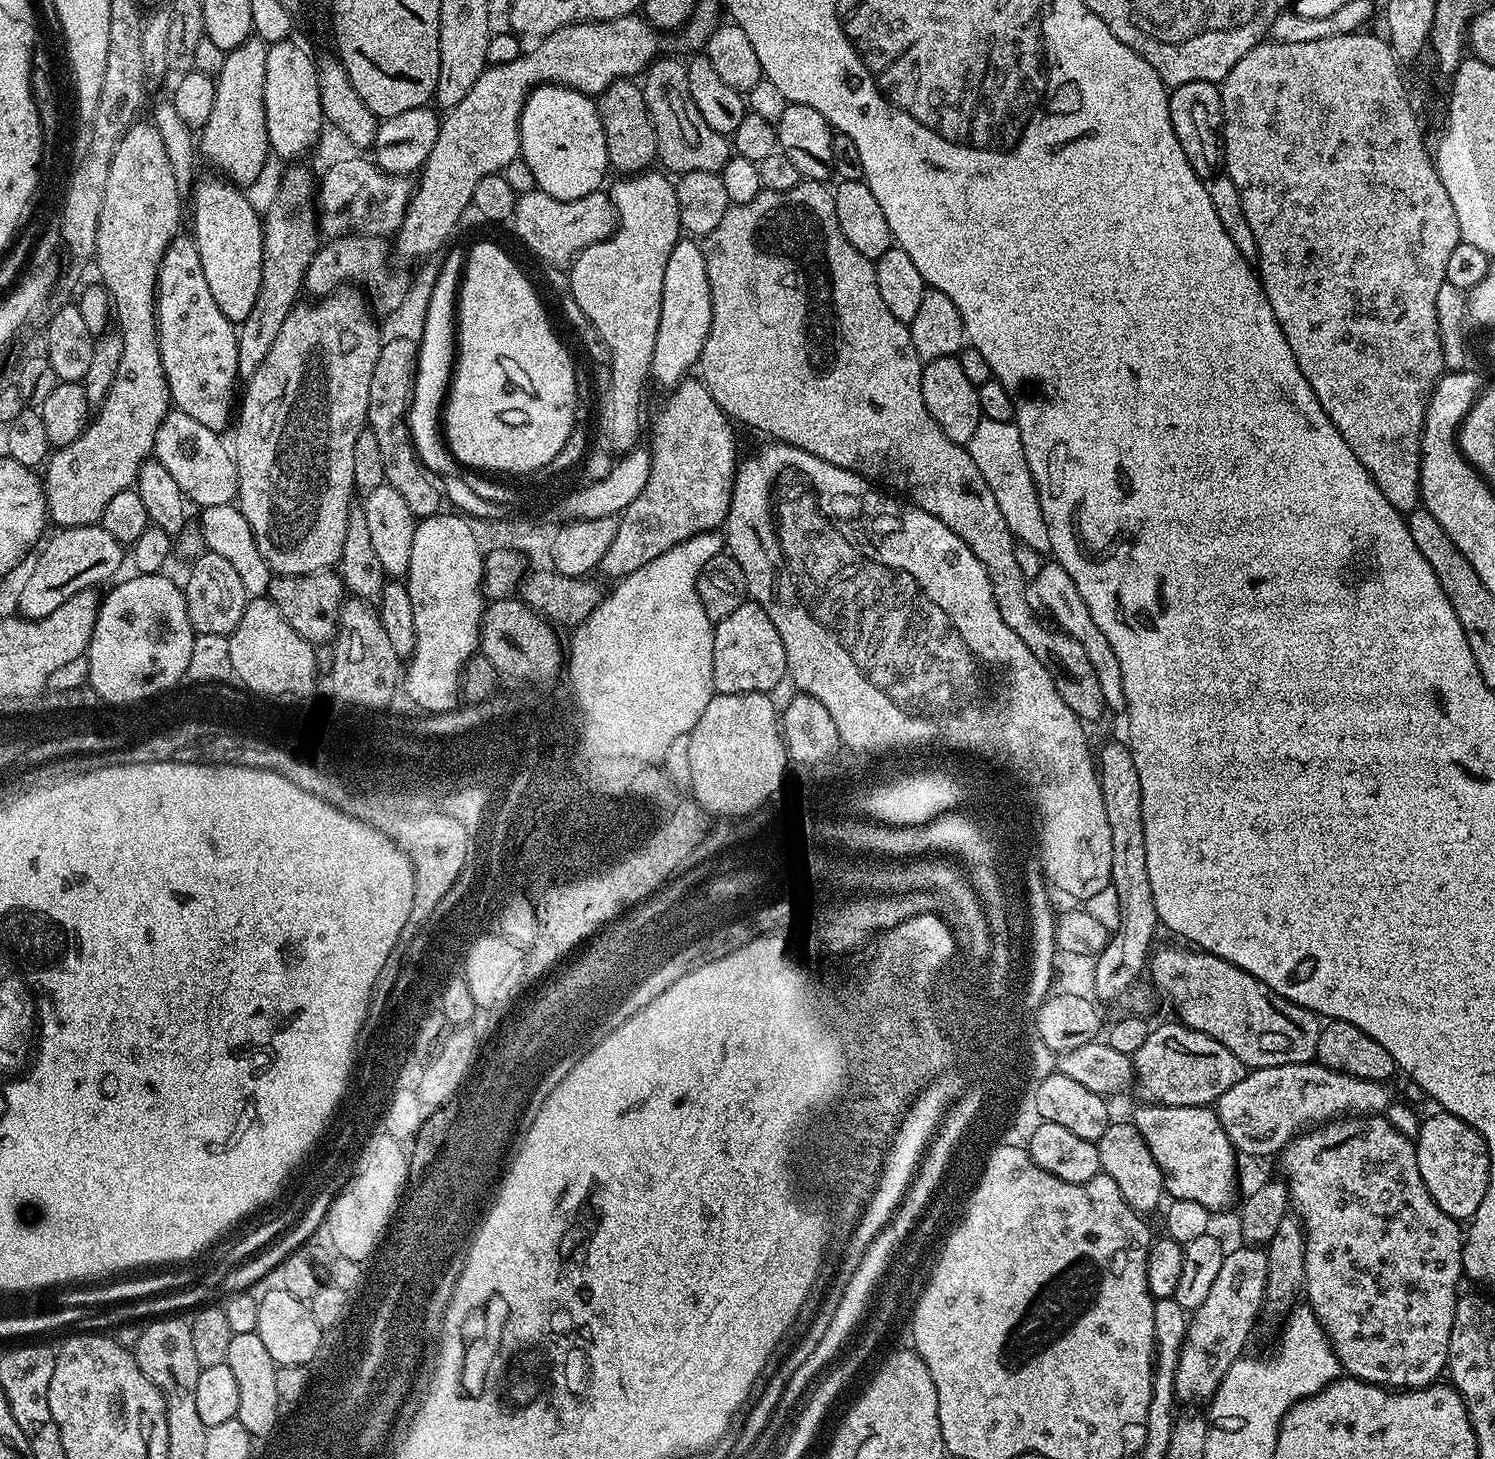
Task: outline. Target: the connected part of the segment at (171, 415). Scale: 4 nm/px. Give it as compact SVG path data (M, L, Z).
M177 408L168 412L158 428L158 434L155 435L154 458L168 470L178 483L178 488L185 499L189 503L194 502L201 509L228 505L236 500L238 474L235 457L231 449L229 447L227 449L220 439L222 438L219 433L207 429L202 422L195 421L190 415Z

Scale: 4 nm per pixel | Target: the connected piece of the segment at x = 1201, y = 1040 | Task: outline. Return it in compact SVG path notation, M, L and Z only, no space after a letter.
M1179 1022L1160 1024L1157 1028L1155 1025L1146 1042L1142 1042L1130 1057L1135 1072L1134 1091L1144 1104L1212 1106L1220 1095L1246 1075L1244 1063L1234 1058L1222 1042L1214 1042L1214 1038Z

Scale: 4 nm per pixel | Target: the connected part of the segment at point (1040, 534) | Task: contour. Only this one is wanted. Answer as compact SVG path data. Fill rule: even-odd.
M982 422L978 430L974 430L974 438L970 438L966 447L970 458L974 458L974 466L982 470L986 486L990 486L994 499L998 501L998 510L1002 510L1002 518L1006 518L1010 534L1021 545L1041 554L1047 553L1050 550L1049 530L1041 512L1040 500L1037 498L1029 463L1026 462L1025 451L1020 445L1020 435L1015 423Z

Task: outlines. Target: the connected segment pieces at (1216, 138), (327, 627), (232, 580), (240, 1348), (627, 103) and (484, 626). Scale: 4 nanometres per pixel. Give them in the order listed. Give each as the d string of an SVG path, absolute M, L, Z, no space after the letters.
M1186 82L1171 89L1168 109L1174 134L1182 146L1182 154L1186 154L1186 162L1190 162L1194 174L1198 174L1201 180L1211 180L1224 168L1224 111L1219 87L1210 82Z
M335 571L301 576L273 575L266 595L274 602L274 606L278 606L282 618L286 618L288 625L309 644L327 644L335 637L340 626L340 607L346 599L344 582Z
M204 550L191 561L192 569L188 572L188 581L183 581L182 591L193 633L222 634L229 637L242 622L244 608L249 602L249 595L242 586L242 578L234 571L234 566L226 558Z
M256 1331L250 1334L232 1334L230 1350L226 1350L224 1363L230 1366L238 1385L238 1410L236 1419L246 1426L246 1430L253 1438L271 1437L277 1431L278 1421L281 1419L280 1408L282 1401L278 1396L275 1372L277 1365L274 1358L266 1351L262 1338L258 1338Z
M632 78L616 80L600 93L596 109L602 118L602 130L606 134L609 165L615 171L617 168L620 174L639 174L651 169L657 159L656 131L646 110L643 87Z
M516 597L493 600L485 607L481 620L481 653L505 673L533 677L548 677L552 674L560 676L564 667L559 663L554 636L538 620L539 614L533 609L524 610L516 603Z

